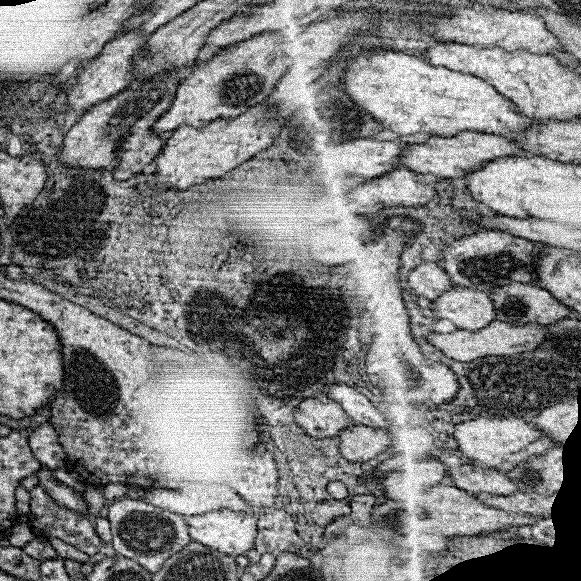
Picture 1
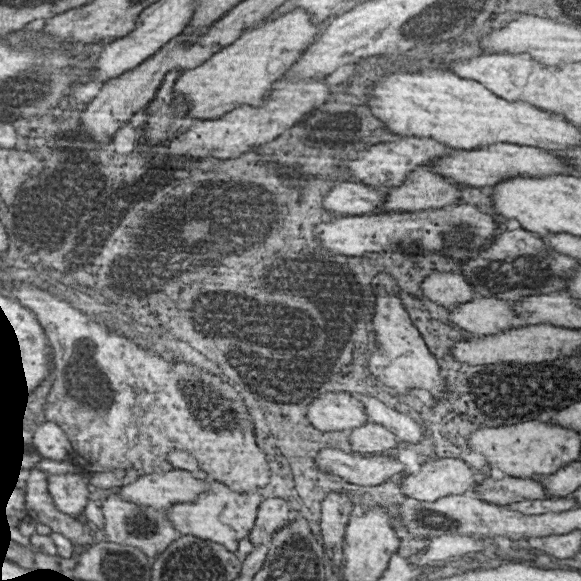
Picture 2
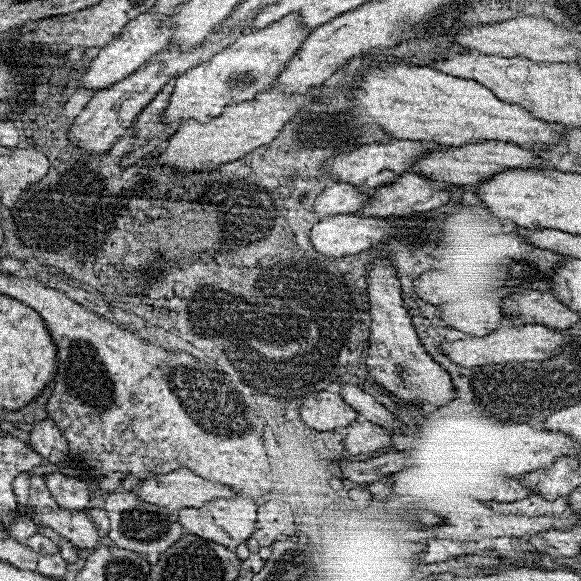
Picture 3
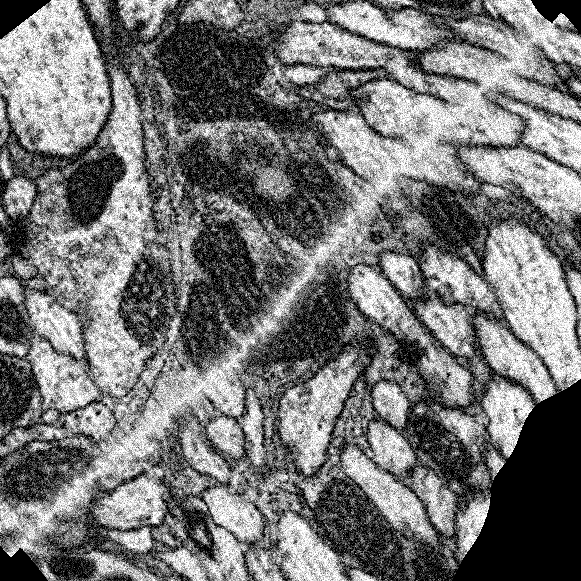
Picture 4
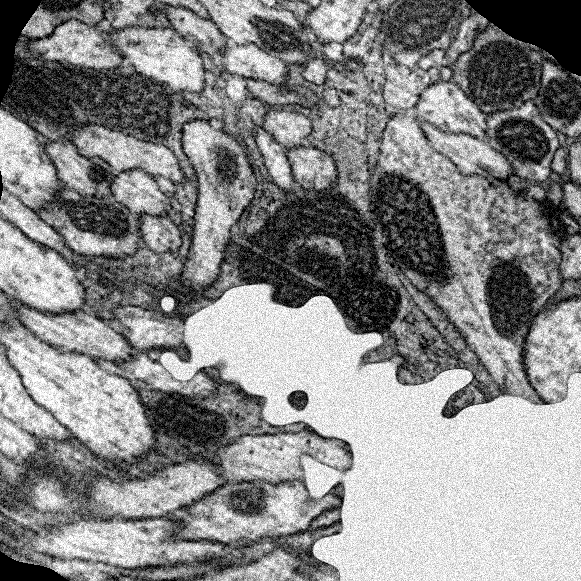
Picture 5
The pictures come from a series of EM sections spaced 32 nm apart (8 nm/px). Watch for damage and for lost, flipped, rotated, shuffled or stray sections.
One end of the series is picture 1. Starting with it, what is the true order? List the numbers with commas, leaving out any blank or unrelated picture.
1, 5, 3, 4, 2

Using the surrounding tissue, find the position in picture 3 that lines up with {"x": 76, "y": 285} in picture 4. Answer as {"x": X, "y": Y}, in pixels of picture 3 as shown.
{"x": 155, "y": 449}

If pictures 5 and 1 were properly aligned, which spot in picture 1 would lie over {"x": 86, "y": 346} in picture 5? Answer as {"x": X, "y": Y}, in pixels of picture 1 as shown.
{"x": 451, "y": 147}

